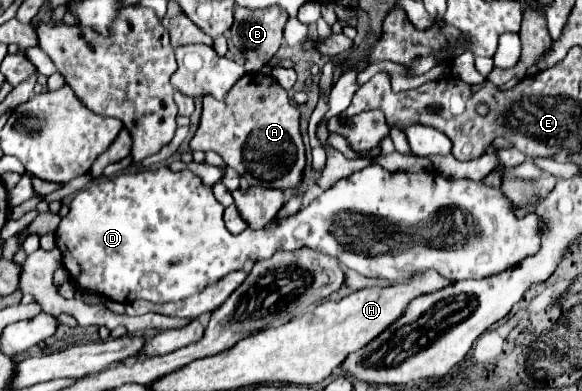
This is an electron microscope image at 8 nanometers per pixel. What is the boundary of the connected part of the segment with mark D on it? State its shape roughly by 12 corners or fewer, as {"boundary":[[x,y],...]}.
{"boundary":[[364,168],[238,236],[190,170],[124,172],[56,228],[78,290],[178,302],[278,250],[374,280],[500,274],[534,212]]}

